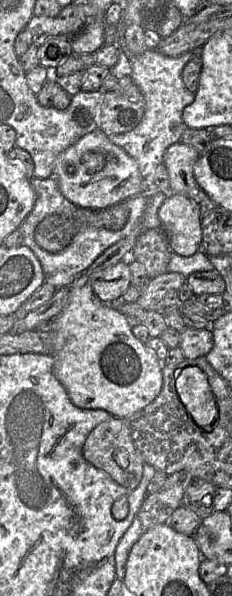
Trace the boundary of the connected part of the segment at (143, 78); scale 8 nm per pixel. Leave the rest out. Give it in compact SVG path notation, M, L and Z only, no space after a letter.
M126 46L118 49L118 61L109 68L110 74L118 78L131 77L132 82L139 87L144 96L145 112L142 121L133 130L108 137L113 144L123 148L137 162L139 171L145 179L158 165L163 164L166 149L180 142L182 133L189 128L183 122L182 113L184 108L194 101L195 93L184 85L182 70L198 51L168 57L151 49L140 55L129 54Z

